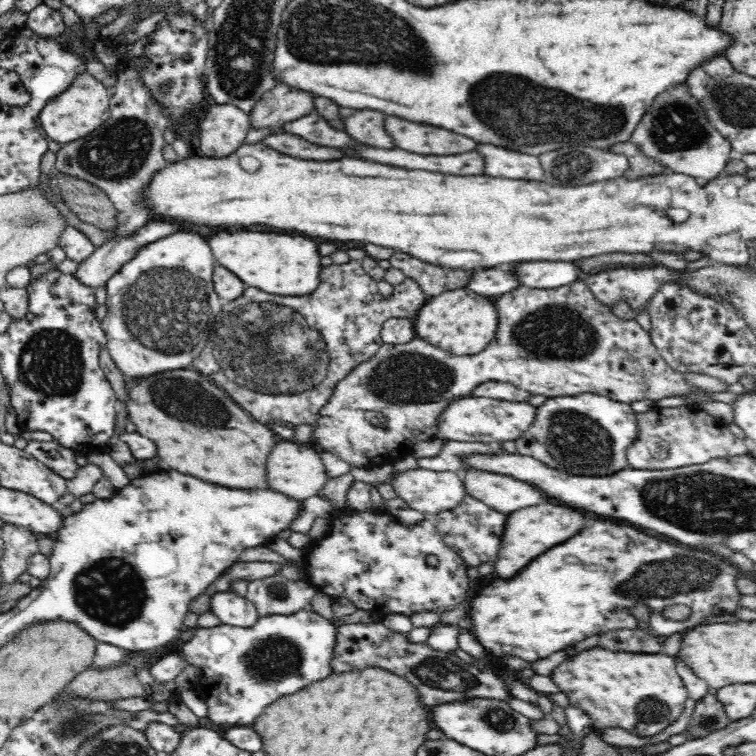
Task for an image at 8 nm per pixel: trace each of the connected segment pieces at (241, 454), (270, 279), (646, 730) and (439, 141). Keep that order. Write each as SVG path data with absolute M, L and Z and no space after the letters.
M193 368L160 372L148 378L128 378L128 411L136 431L158 444L158 454L170 468L192 474L200 480L230 489L268 489L268 456L278 442L278 436L264 424L252 420L225 390L206 375Z
M220 230L210 236L210 246L216 260L242 278L248 286L272 294L304 296L314 292L320 284L322 254L320 242L304 234L276 234L254 230Z
M592 648L572 660L566 659L554 669L551 678L572 705L590 714L594 732L602 728L621 727L643 738L652 738L679 718L689 697L678 674L676 658L662 654L664 656L632 656L630 652Z
M388 116L388 128L392 128L392 136L400 148L418 154L458 154L476 146L468 136L424 122L410 122L400 116Z

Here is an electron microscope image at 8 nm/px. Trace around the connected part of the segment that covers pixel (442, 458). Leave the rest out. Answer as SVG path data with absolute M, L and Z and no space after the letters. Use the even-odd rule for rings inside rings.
M446 440L436 456L418 458L417 461L420 468L425 470L462 472L461 458L468 452L491 453L491 450L489 443Z

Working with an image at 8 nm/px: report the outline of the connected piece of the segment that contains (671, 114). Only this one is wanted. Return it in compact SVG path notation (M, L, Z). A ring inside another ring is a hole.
M686 82L660 92L660 96L654 96L652 104L646 108L640 124L634 128L630 138L642 148L644 155L658 160L662 165L670 166L670 170L706 180L718 176L734 156L730 152L730 139L722 136L720 130L710 122L702 102L690 92L690 86Z

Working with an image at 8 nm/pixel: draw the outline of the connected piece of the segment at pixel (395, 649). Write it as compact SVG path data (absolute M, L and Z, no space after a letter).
M344 624L335 628L335 643L331 654L333 672L348 672L366 665L378 665L384 669L404 675L420 688L420 695L428 704L448 704L470 700L470 698L489 698L490 700L512 700L506 684L502 682L501 669L497 666L478 667L478 662L464 660L458 655L434 649L428 641L414 642L405 633L389 629L384 624Z

